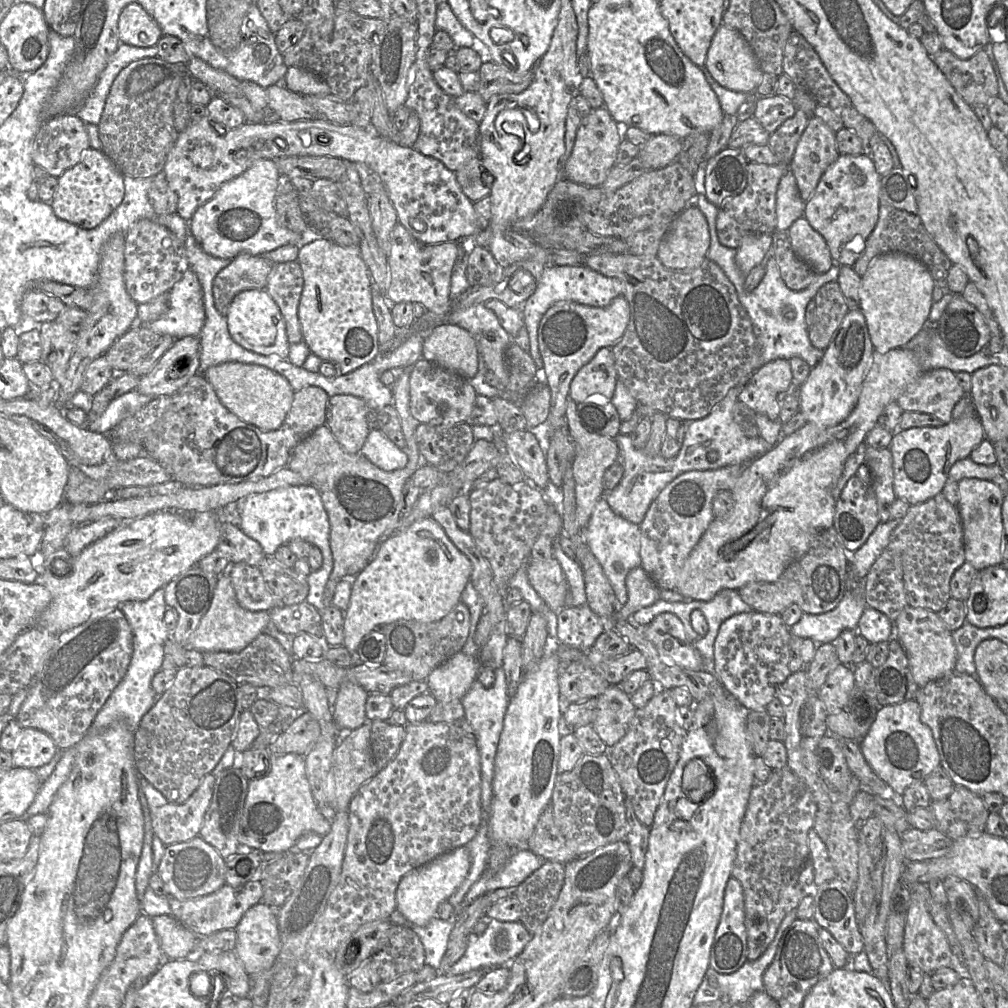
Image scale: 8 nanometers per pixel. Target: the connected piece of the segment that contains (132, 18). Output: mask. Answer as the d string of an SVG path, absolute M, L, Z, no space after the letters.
M136 1L128 4L118 21L121 43L137 46L156 46L163 33L157 22Z

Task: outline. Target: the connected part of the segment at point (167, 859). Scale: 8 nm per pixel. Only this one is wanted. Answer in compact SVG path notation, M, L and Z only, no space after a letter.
M199 836L186 842L167 845L156 873L162 879L168 897L178 900L208 895L226 884L225 860Z

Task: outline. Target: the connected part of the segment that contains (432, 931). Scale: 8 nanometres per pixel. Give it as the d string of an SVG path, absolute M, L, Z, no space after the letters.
M396 909L390 916L390 922L392 925L408 927L418 935L425 950L425 964L433 967L439 973L454 922L442 920L435 916L427 925L418 926L408 921Z

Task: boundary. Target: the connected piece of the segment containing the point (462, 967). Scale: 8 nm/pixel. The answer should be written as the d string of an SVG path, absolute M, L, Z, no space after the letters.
M491 919L482 935L470 933L465 953L446 973L459 975L476 969L509 965L532 937L520 921Z

